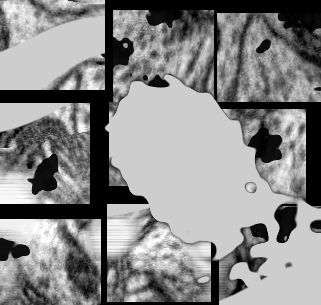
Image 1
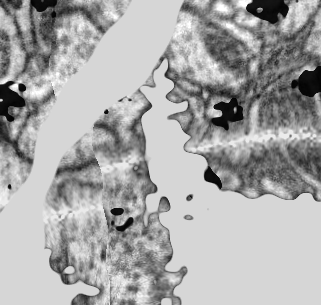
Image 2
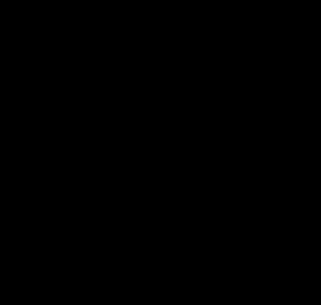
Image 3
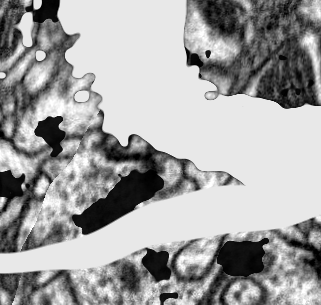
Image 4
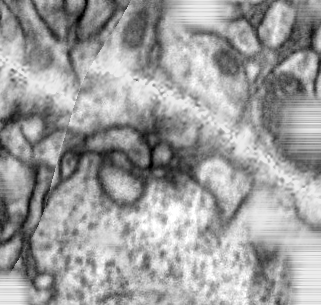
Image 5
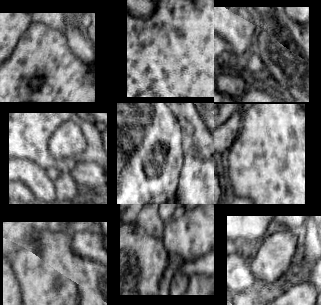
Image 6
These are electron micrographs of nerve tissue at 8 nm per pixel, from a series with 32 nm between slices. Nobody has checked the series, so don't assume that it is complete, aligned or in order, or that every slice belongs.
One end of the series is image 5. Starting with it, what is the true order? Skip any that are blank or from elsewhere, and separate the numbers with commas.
5, 6, 1, 2, 4

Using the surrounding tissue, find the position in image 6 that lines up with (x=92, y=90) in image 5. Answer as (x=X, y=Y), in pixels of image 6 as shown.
(x=206, y=210)

